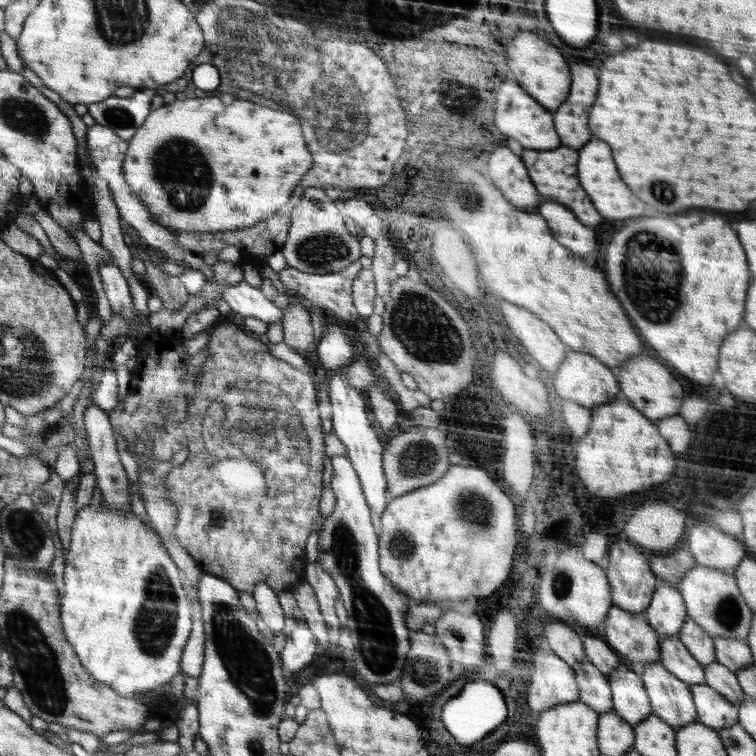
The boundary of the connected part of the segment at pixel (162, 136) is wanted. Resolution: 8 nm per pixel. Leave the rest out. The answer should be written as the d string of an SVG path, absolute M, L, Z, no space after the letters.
M230 94L212 96L212 98L200 96L200 98L188 98L188 100L180 102L175 100L174 104L165 104L156 110L151 110L146 120L136 129L134 136L127 143L129 145L125 152L124 163L122 163L124 181L142 201L142 205L148 208L154 221L171 232L218 232L219 230L245 229L254 226L258 222L262 222L262 219L269 218L274 212L280 211L280 208L290 201L292 190L300 183L300 178L312 168L312 156L308 152L300 124L290 112L262 108L248 100L238 100Z

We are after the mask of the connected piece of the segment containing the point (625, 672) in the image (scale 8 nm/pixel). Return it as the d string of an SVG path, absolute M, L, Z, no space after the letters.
M624 660L610 673L609 684L613 711L628 725L635 728L652 714L641 678Z

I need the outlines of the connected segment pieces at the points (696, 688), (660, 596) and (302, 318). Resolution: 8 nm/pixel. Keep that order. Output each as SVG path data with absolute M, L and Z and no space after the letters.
M692 685L697 721L714 730L724 729L738 723L738 707L728 702L720 693L704 685Z
M658 581L645 613L647 622L656 631L659 640L678 635L688 617L678 587L661 581Z
M291 297L289 305L283 309L281 320L284 332L284 344L295 352L305 356L308 348L315 343L309 312L296 297Z

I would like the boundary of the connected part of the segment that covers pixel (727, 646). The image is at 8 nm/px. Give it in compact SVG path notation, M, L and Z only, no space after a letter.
M716 638L713 642L717 662L722 666L726 666L726 669L732 673L736 674L742 669L755 665L746 641Z

